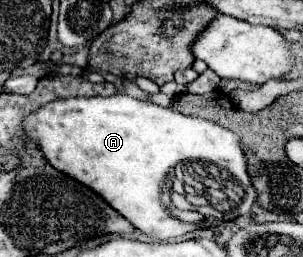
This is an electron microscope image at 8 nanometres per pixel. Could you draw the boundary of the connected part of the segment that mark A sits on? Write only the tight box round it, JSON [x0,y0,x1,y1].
[22,93,256,241]

